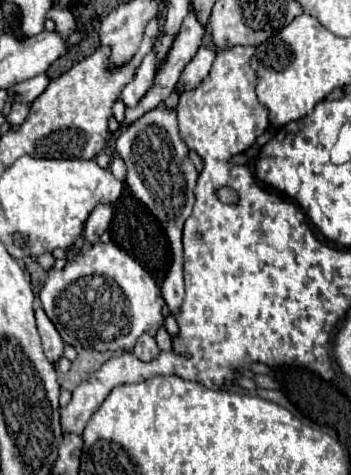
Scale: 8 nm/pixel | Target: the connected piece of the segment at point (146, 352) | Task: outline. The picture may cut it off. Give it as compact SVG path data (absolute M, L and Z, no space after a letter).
M143 334L143 336L137 340L133 352L135 352L141 360L153 360L153 358L157 358L157 354L159 354L159 346L157 346L157 342L155 342L155 338L153 338L151 334Z

